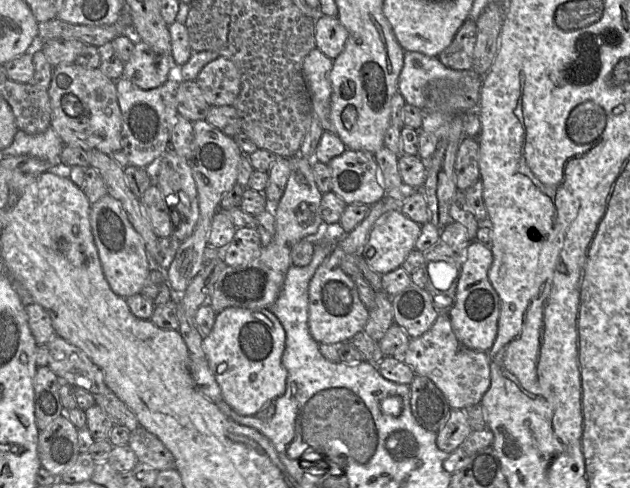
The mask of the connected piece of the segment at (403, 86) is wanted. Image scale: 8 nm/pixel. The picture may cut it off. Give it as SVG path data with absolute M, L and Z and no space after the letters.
M404 51L403 67L398 78L398 92L404 97L405 104L411 104L420 110L427 105L427 88L434 80L445 80L452 82L455 86L460 86L463 77L478 77L475 71L454 70L444 66L438 57L430 57L415 51Z

